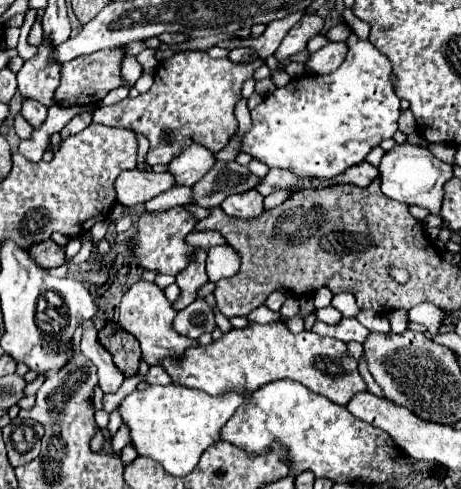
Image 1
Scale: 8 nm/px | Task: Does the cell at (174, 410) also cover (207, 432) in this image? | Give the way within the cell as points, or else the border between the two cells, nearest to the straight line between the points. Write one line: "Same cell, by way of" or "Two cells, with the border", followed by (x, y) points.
Same cell, by way of (187, 424)

